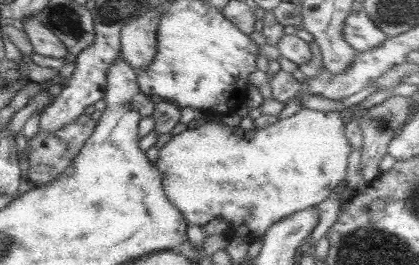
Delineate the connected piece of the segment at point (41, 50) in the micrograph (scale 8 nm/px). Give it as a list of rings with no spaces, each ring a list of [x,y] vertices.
[[[35,16],[21,20],[23,31],[26,33],[33,52],[43,57],[61,59],[68,54],[65,45],[49,29],[45,28]]]

